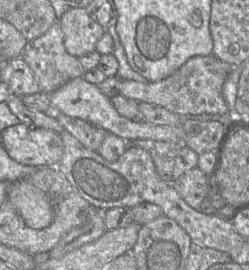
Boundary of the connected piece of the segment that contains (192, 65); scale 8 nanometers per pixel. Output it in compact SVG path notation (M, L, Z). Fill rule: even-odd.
M214 54L207 56L193 56L189 58L179 69L155 82L139 82L122 79L119 93L126 98L159 105L181 116L200 114L233 115L227 107L223 97L223 85L227 75L218 73L213 69L213 64L219 60Z

